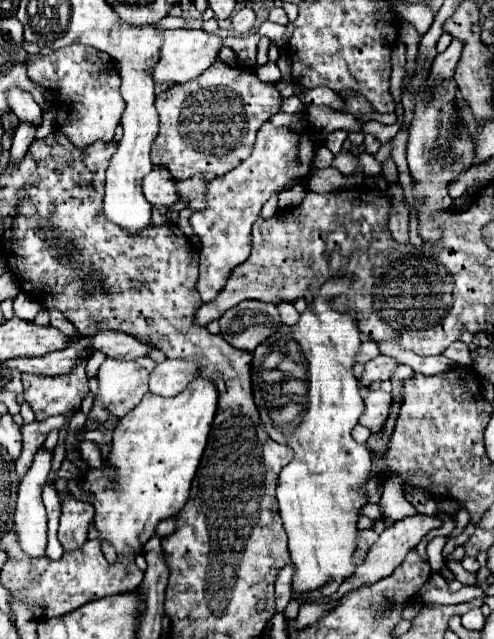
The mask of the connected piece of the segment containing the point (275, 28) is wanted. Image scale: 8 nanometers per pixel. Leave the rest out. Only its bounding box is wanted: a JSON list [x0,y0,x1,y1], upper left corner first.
[258,22,284,40]

